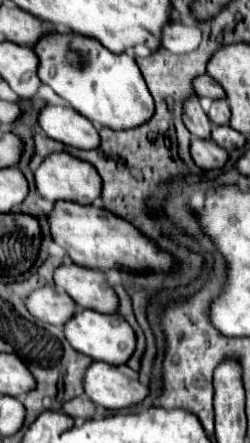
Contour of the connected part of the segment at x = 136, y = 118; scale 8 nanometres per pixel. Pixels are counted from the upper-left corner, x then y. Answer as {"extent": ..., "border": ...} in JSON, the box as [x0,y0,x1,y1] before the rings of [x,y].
{"extent":[35,30,153,130],"border":[[[51,30],[35,44],[39,58],[39,78],[49,84],[63,100],[95,126],[109,126],[113,130],[135,128],[151,118],[153,98],[145,86],[141,70],[127,52],[113,54],[99,40],[79,34],[65,34]]]}

